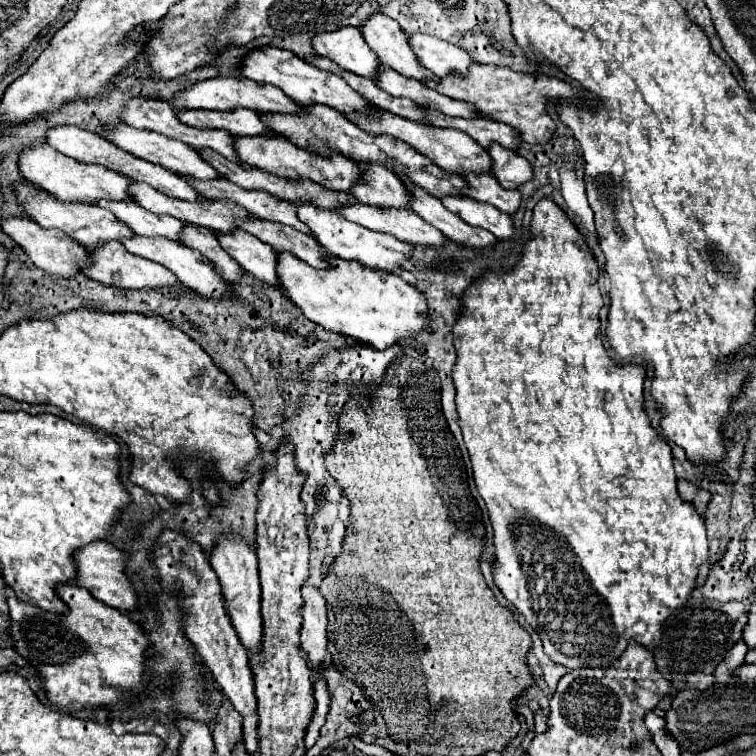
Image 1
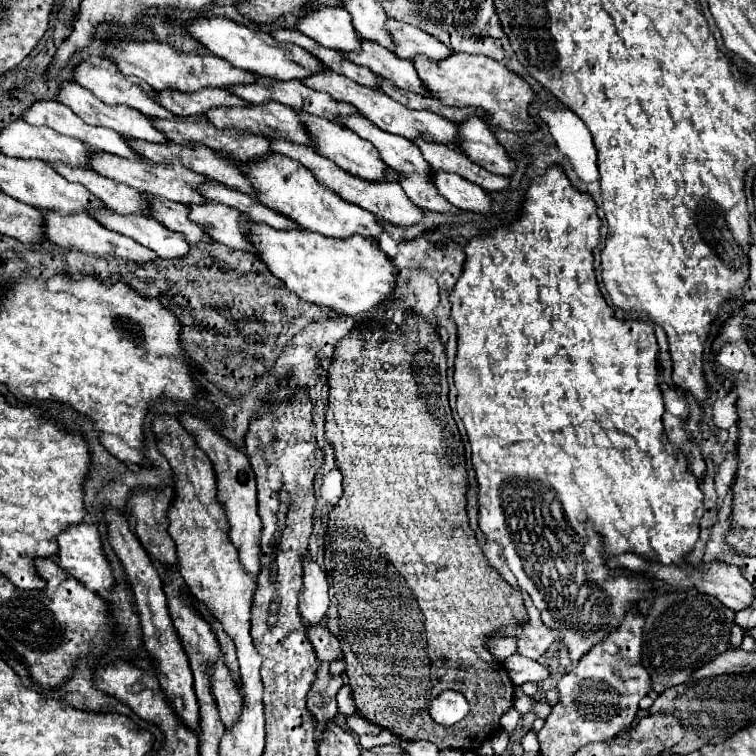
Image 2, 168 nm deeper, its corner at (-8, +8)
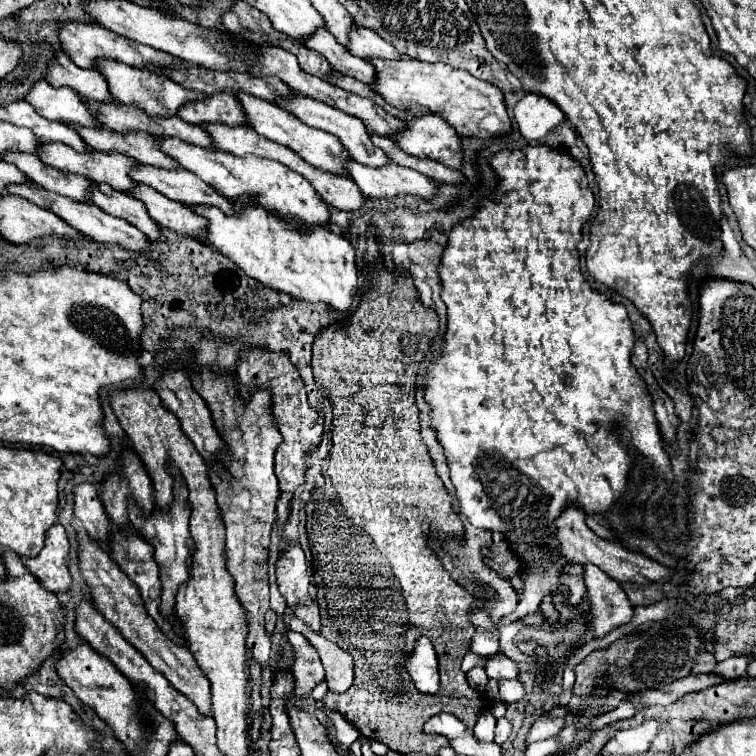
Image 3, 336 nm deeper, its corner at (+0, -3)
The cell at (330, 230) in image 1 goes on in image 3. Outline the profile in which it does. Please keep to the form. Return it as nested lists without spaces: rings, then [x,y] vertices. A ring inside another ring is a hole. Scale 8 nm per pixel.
[[[158,138],[158,144],[182,168],[200,176],[206,184],[210,184],[230,200],[240,198],[242,194],[252,194],[258,196],[260,206],[282,216],[284,220],[298,218],[308,226],[328,224],[328,206],[324,204],[324,200],[320,200],[320,196],[316,196],[308,180],[304,180],[300,174],[292,172],[290,168],[284,168],[284,164],[276,160],[258,158],[258,156],[232,156],[218,150],[212,152],[210,148],[196,148],[194,144],[184,144],[184,140],[176,140],[176,138]]]

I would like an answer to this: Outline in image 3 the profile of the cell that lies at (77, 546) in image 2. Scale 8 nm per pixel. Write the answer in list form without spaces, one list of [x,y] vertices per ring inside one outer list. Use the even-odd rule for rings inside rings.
[[[56,522],[46,532],[46,544],[36,558],[26,558],[28,572],[50,592],[66,592],[70,588],[70,572],[64,560],[68,560],[70,542],[64,528]]]

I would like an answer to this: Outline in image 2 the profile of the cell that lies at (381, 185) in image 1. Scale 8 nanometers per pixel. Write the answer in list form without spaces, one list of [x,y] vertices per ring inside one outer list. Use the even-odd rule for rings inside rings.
[[[300,113],[300,117],[304,119],[304,123],[308,125],[308,133],[312,133],[316,151],[334,161],[340,169],[352,173],[354,177],[366,179],[370,183],[374,181],[386,181],[386,171],[388,165],[384,165],[384,161],[380,161],[380,155],[376,153],[376,147],[370,141],[364,141],[362,137],[356,137],[356,133],[352,133],[348,127],[340,125],[340,123],[332,123],[332,121],[324,121],[322,117],[312,117],[310,113]]]

